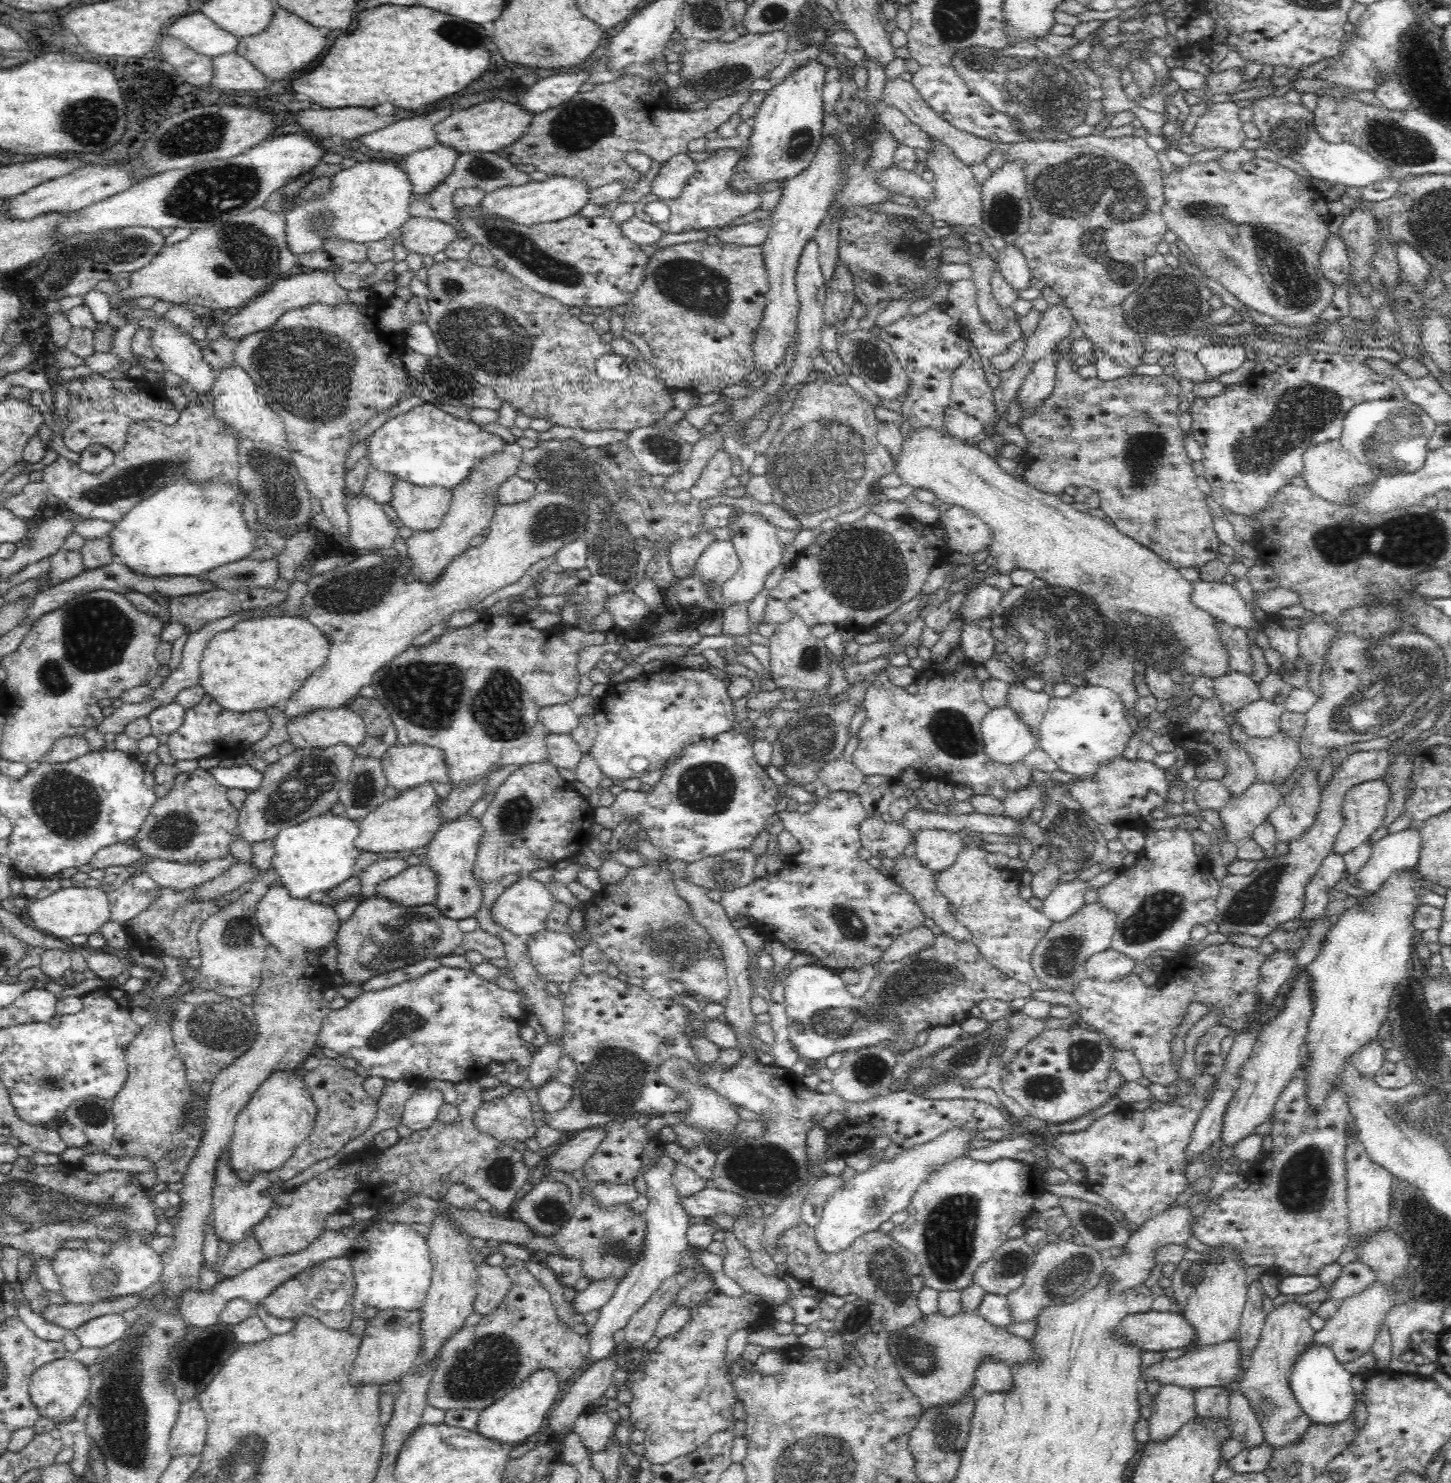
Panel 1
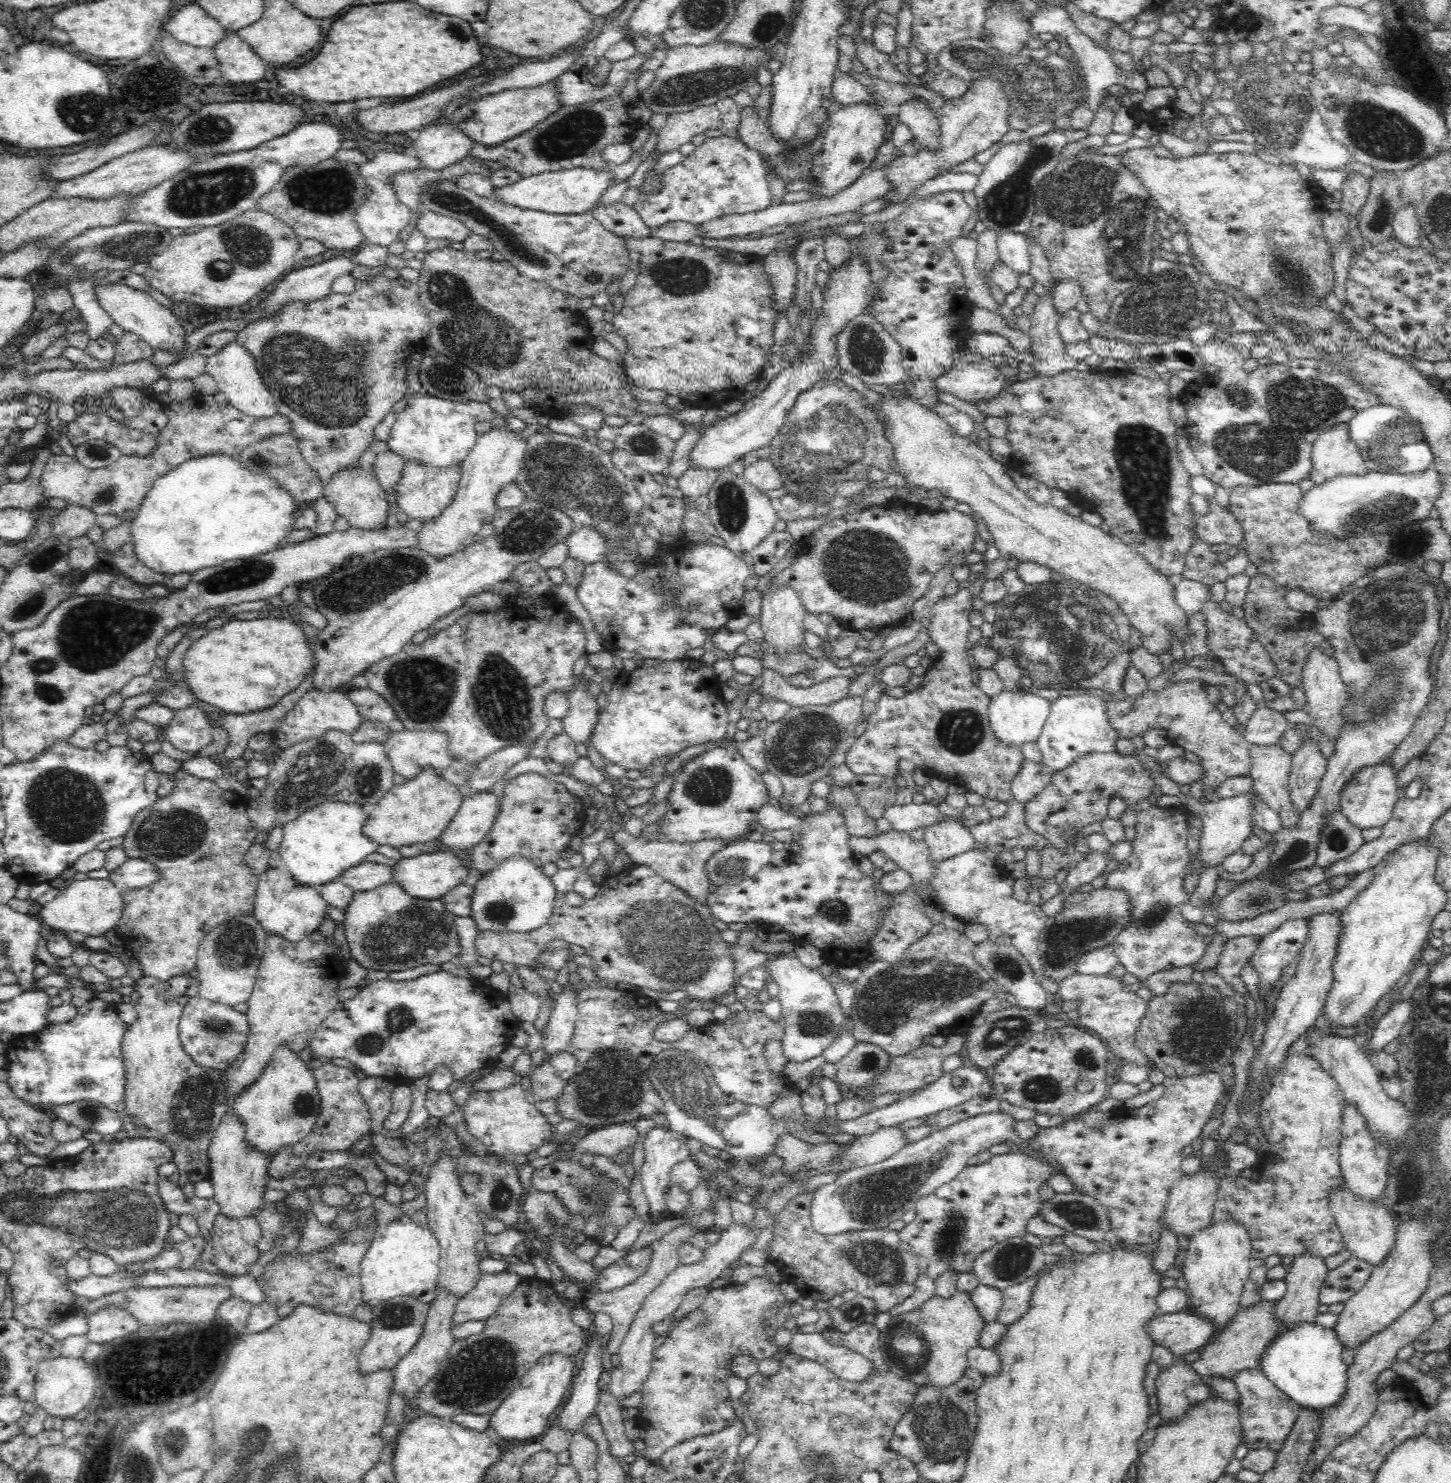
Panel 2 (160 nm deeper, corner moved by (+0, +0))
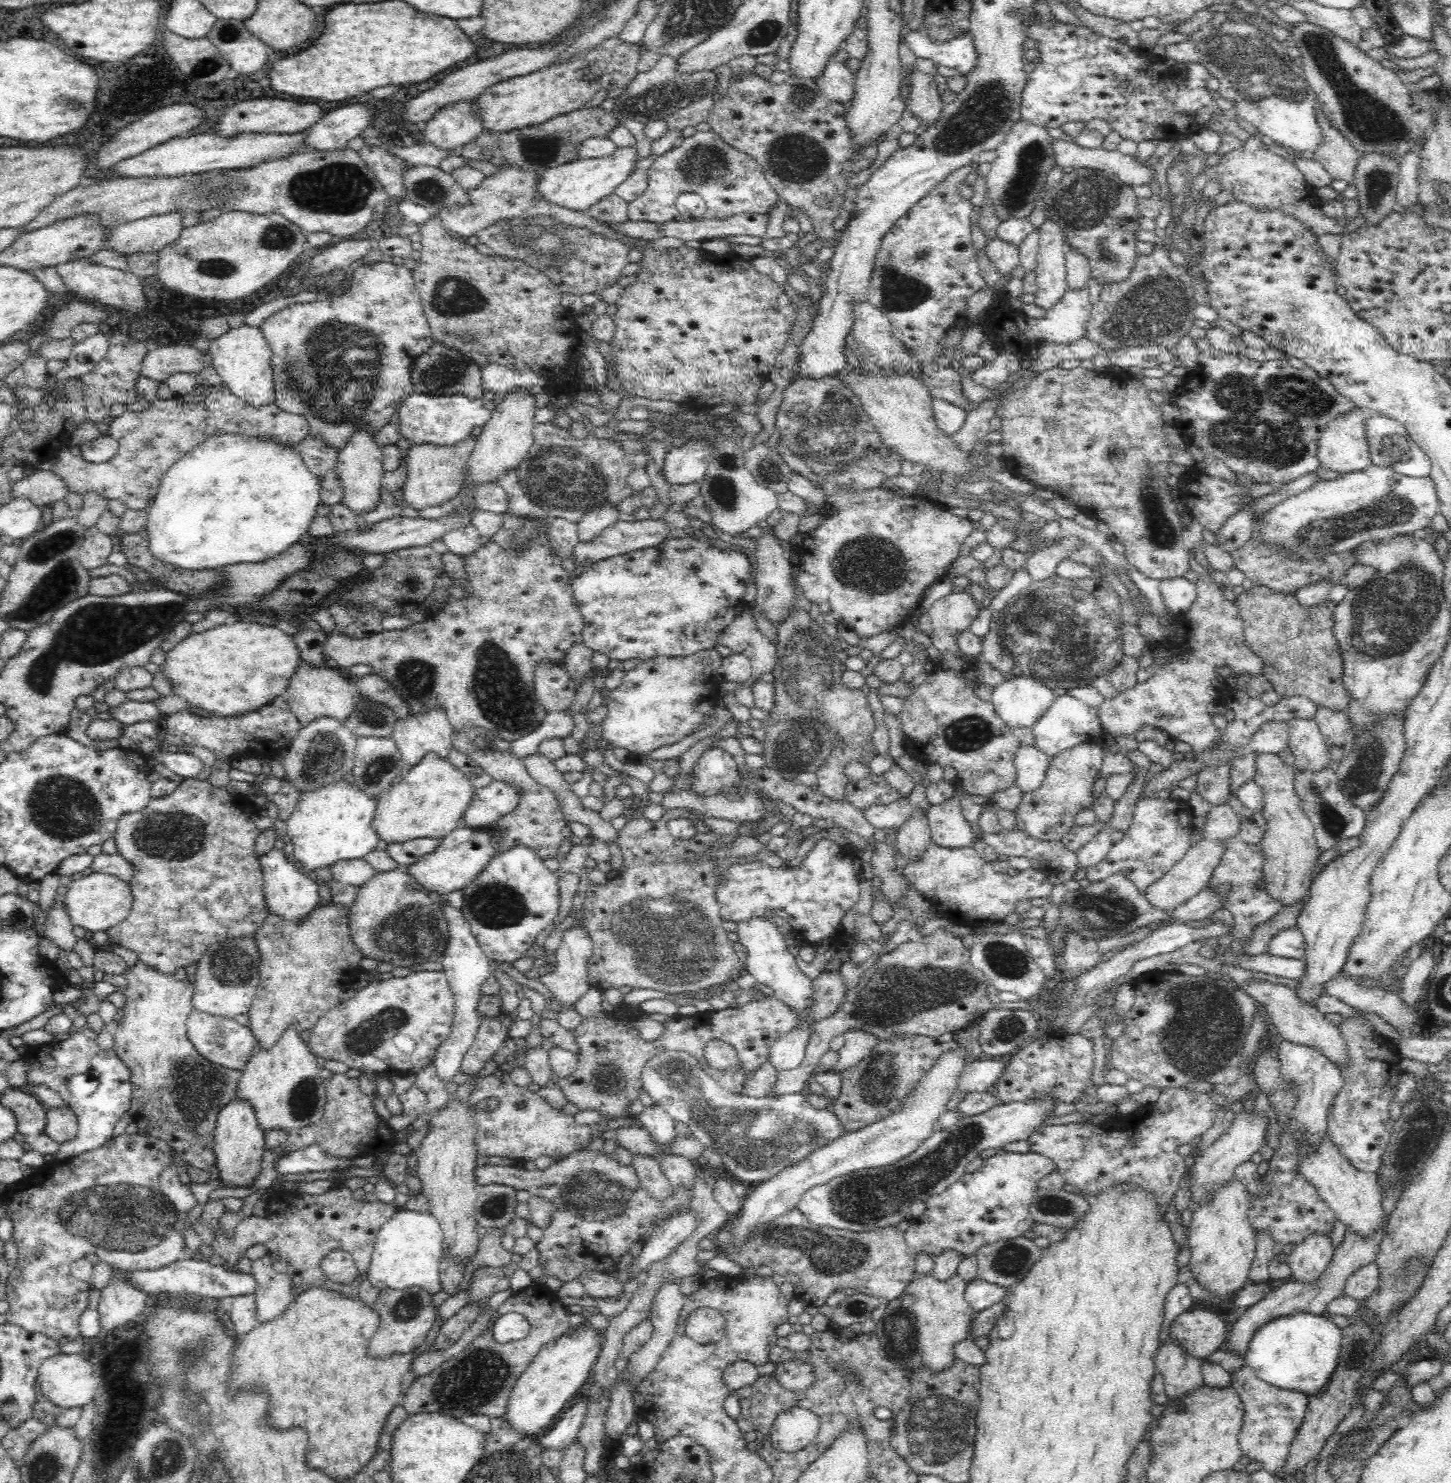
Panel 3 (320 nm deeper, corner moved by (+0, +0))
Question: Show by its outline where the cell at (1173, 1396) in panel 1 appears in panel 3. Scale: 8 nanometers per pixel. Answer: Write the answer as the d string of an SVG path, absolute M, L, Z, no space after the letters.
M1167 1338L1154 1352L1156 1373L1163 1376L1165 1394L1169 1400L1179 1399L1182 1394L1205 1384L1201 1373L1203 1359L1187 1354L1175 1340Z

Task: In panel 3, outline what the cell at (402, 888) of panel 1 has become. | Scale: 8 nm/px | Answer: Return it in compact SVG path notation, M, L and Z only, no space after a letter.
M498 820L491 826L484 828L471 828L461 824L441 839L441 843L438 848L434 849L434 852L418 857L414 864L406 867L407 872L417 884L427 888L433 894L448 894L460 891L478 876L478 872L496 854L497 846L501 843L503 836L503 832L497 826L497 822Z

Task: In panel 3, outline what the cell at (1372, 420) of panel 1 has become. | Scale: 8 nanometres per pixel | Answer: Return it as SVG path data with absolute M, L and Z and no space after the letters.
M1370 412L1366 419L1365 435L1369 444L1372 462L1376 466L1388 466L1394 472L1409 477L1428 477L1431 473L1430 458L1410 438L1408 431L1397 420Z

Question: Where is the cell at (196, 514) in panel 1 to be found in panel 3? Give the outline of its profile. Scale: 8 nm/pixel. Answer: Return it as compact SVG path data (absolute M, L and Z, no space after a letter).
M218 434L199 444L197 448L190 450L183 458L174 463L162 477L158 492L154 496L154 503L149 505L146 531L149 536L149 551L162 563L174 567L186 569L187 571L204 571L220 567L242 563L263 563L267 559L279 559L279 556L290 548L291 544L298 543L307 537L308 529L316 518L316 509L321 504L321 483L320 476L311 474L306 463L302 461L300 454L297 454L290 444L275 442L271 436L255 438L255 435L245 436L242 434Z

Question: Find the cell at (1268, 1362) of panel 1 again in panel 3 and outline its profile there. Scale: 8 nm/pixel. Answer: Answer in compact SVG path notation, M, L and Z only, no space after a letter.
M1314 1232L1314 1235L1302 1240L1287 1255L1292 1270L1291 1280L1314 1283L1331 1264L1335 1248L1329 1234L1325 1232Z

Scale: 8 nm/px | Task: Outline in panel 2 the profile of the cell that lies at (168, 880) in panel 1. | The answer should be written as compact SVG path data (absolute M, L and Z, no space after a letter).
M126 858L118 868L108 870L108 878L115 884L122 884L126 888L140 889L150 886L158 880L158 871L154 865L135 858Z

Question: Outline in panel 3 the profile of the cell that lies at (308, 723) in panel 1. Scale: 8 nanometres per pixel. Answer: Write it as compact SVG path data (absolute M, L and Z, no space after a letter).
M302 658L301 664L291 677L289 686L284 691L291 712L300 721L302 727L310 725L319 717L328 717L343 723L353 712L354 693L353 685L344 678L342 671L330 662L325 660L320 667L312 667Z

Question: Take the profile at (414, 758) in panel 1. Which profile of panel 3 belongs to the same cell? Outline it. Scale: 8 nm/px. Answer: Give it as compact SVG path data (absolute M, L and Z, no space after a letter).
M435 709L398 719L390 738L394 739L399 754L408 766L414 766L428 752L435 752L441 758L448 756L452 750L453 734L446 711Z

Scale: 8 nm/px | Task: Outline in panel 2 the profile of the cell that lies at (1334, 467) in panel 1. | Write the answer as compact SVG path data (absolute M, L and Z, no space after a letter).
M1349 423L1336 424L1323 432L1313 444L1309 480L1322 484L1340 475L1363 475L1370 470L1360 448L1351 440Z

